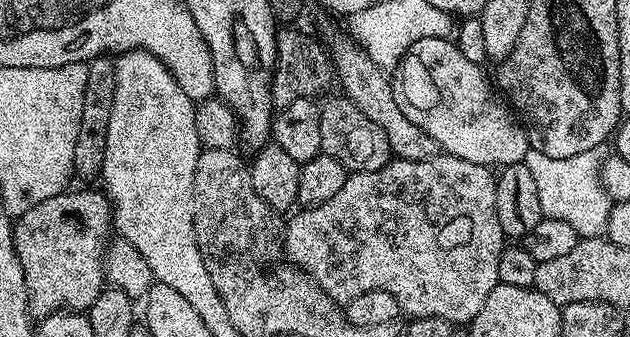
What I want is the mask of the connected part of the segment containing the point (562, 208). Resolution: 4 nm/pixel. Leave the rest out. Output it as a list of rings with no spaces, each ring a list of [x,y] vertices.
[[[528,149],[524,164],[529,167],[545,218],[558,218],[577,229],[582,239],[604,237],[613,203],[602,181],[602,155],[600,151],[586,151],[570,158],[551,158],[540,151]]]

